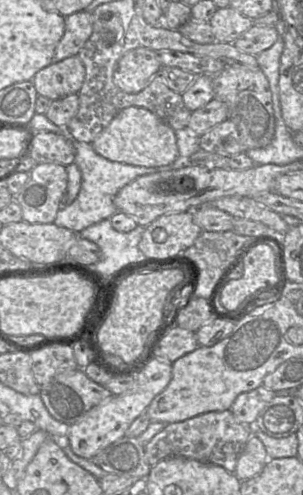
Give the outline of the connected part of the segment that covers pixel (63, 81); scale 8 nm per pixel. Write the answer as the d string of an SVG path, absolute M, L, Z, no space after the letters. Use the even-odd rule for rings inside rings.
M75 55L42 68L32 81L39 95L56 100L78 94L85 80L85 74L84 64Z

